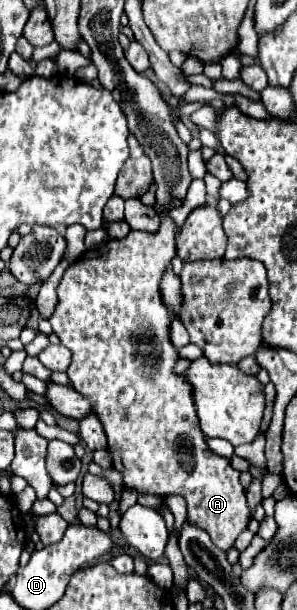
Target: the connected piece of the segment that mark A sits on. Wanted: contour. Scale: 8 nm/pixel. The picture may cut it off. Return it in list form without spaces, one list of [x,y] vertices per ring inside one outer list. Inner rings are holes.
[[[164,214],[160,220],[160,228],[156,232],[142,232],[142,230],[130,230],[130,234],[122,240],[116,242],[108,242],[108,250],[100,256],[80,256],[74,264],[70,264],[56,288],[58,292],[58,304],[54,314],[50,316],[50,324],[52,330],[56,332],[56,336],[60,338],[60,342],[70,348],[72,352],[72,366],[68,368],[68,378],[72,382],[72,386],[90,400],[92,410],[98,414],[106,436],[108,436],[108,452],[112,454],[112,466],[116,470],[120,470],[124,474],[124,486],[128,488],[136,488],[142,494],[156,494],[156,496],[168,496],[168,494],[182,494],[188,502],[188,518],[198,524],[200,528],[204,528],[212,542],[220,548],[220,550],[228,550],[234,540],[238,538],[238,534],[248,526],[250,522],[250,510],[246,504],[246,496],[244,496],[244,488],[240,484],[240,472],[232,468],[230,460],[224,456],[214,454],[208,444],[206,444],[206,436],[200,430],[200,422],[196,418],[196,406],[194,406],[194,396],[192,396],[192,384],[188,382],[188,378],[184,374],[176,374],[174,366],[180,360],[180,354],[176,350],[176,346],[170,340],[170,324],[172,324],[172,316],[168,312],[168,306],[162,300],[162,292],[160,292],[160,282],[164,272],[172,266],[172,258],[176,256],[176,222]]]

